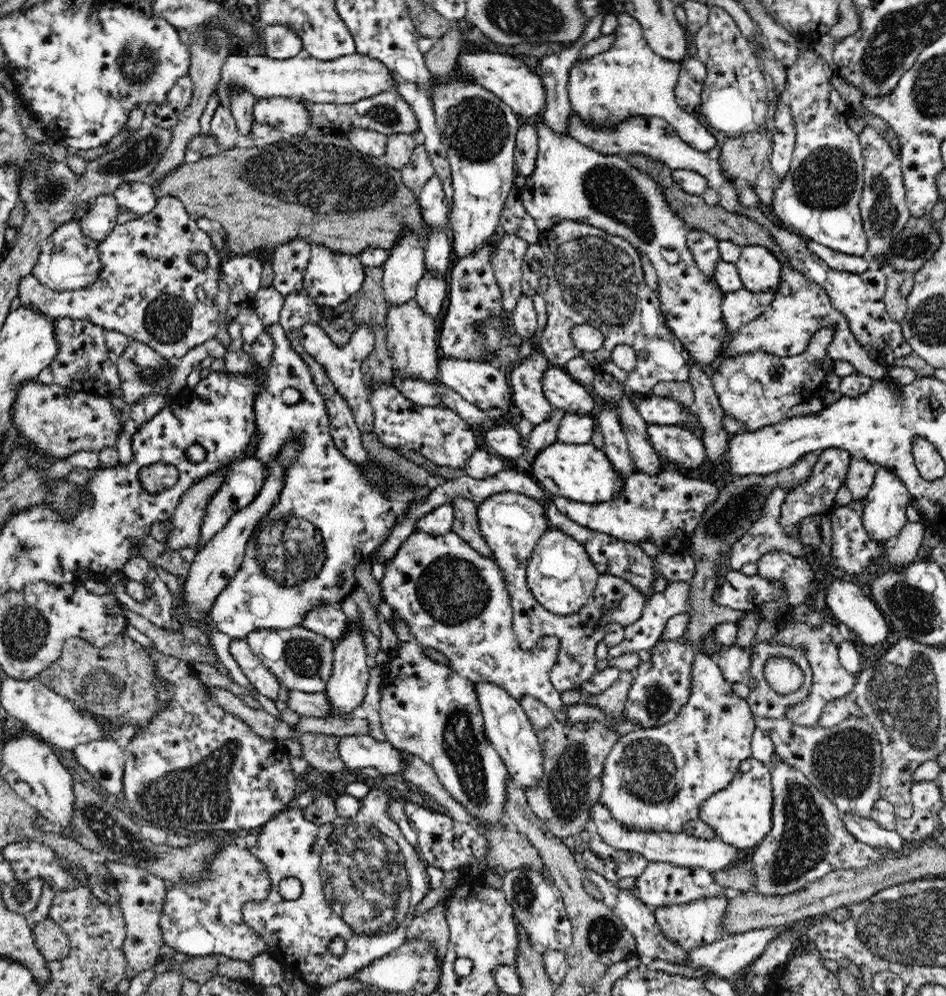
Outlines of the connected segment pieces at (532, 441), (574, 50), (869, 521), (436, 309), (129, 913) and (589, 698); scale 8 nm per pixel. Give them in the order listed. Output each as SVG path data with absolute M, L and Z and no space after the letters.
M553 407L548 420L541 422L531 430L527 438L526 454L528 465L534 462L536 454L538 454L545 446L550 446L557 441L557 434L560 421L567 412Z
M601 9L601 11L596 14L597 16L588 23L582 36L571 42L572 45L567 44L567 48L564 48L564 50L558 52L558 54L544 56L542 62L540 62L539 77L542 79L546 91L545 109L541 114L541 117L544 119L544 123L552 128L552 131L555 134L564 134L565 136L568 136L568 126L570 126L568 125L568 120L570 120L569 114L572 112L568 92L569 73L572 66L577 62L577 58L580 55L583 46L587 42L599 38L602 35L601 27L606 14L606 9Z
M878 467L876 478L865 498L862 525L873 542L888 543L906 526L907 486L888 467Z
M424 272L423 277L418 281L416 287L415 299L422 309L422 313L436 320L442 316L442 306L447 301L449 286L444 277L433 274L433 272Z
M110 861L105 864L110 871L109 881L119 892L118 907L126 921L126 941L123 945L127 961L125 977L131 980L136 974L152 969L162 958L160 950L165 946L165 941L159 920L169 888L164 879L142 867Z
M621 670L618 680L612 686L608 686L605 692L588 694L581 702L586 705L601 705L602 711L615 719L624 710L627 693L636 677L635 673L635 670Z

